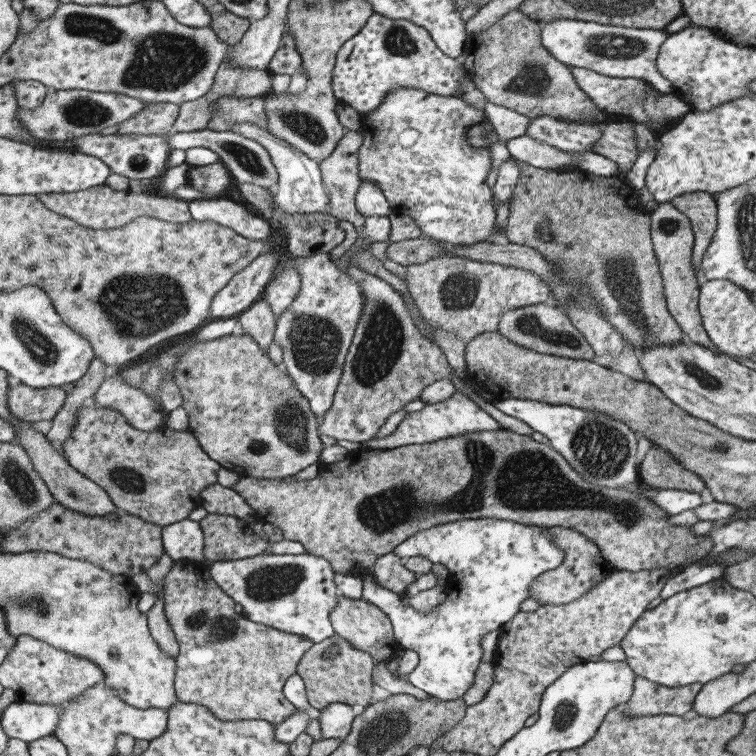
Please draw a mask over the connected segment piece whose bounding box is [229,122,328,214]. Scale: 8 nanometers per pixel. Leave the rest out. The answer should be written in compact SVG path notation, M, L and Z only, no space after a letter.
M234 122L229 131L258 142L267 151L278 174L272 199L283 214L323 212L325 210L328 195L320 179L320 164L295 150L288 142L277 138L269 130L259 128L250 122Z

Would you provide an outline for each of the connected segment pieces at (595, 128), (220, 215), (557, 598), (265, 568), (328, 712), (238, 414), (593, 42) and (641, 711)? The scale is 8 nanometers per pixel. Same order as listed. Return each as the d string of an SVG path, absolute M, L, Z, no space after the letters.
M552 116L531 118L524 135L540 140L568 153L592 151L592 144L601 136L603 126L593 120L567 122Z
M203 198L188 201L190 218L211 221L231 229L243 238L264 241L269 237L270 221L249 213L244 205L226 198Z
M563 526L547 527L547 531L552 536L552 543L562 550L564 555L559 566L542 572L528 586L528 596L538 604L569 604L605 580L615 570L614 566L601 556L599 547L585 535Z
M261 553L249 558L215 561L207 567L211 580L230 596L239 612L253 622L307 637L314 643L334 635L328 614L339 595L331 565L319 556Z
M334 702L319 711L317 718L323 739L339 739L340 742L349 734L350 724L354 719L351 707Z
M242 334L239 336L225 335L213 340L206 340L201 342L193 341L182 353L174 364L174 371L172 376L175 386L179 389L179 395L183 401L182 407L187 413L187 431L193 435L199 443L199 447L211 458L217 462L220 467L231 472L236 472L239 476L253 477L260 479L282 479L283 477L292 476L297 474L299 470L303 470L311 464L319 464L319 454L323 448L321 441L319 441L318 424L319 421L315 420L315 416L311 414L307 400L295 390L295 383L291 377L286 373L282 364L281 367L274 364L269 357L267 357L267 350L263 350L250 336Z
M554 18L540 23L541 45L555 60L565 66L592 70L611 78L641 79L657 93L671 94L674 86L656 67L661 43L667 39L665 30L609 26L598 22Z
M636 676L632 687L634 692L627 703L623 704L624 716L675 715L681 717L691 713L694 696L702 685L694 682L685 686L668 687Z

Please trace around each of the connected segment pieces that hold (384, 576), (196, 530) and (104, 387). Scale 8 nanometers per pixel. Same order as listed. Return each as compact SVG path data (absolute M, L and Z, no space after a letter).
M393 552L378 556L369 572L381 588L399 596L405 594L406 588L417 577L414 572L404 567L403 560Z
M179 520L161 527L162 548L169 558L197 563L203 556L203 535L198 522Z
M117 374L101 383L93 394L92 401L95 406L119 412L135 430L162 432L162 413L155 412L151 398L147 398L141 390L125 385Z

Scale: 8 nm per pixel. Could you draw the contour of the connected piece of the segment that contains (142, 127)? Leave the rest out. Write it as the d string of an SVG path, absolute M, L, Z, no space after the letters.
M168 102L144 103L142 109L117 125L116 134L167 135L179 109L179 105Z

